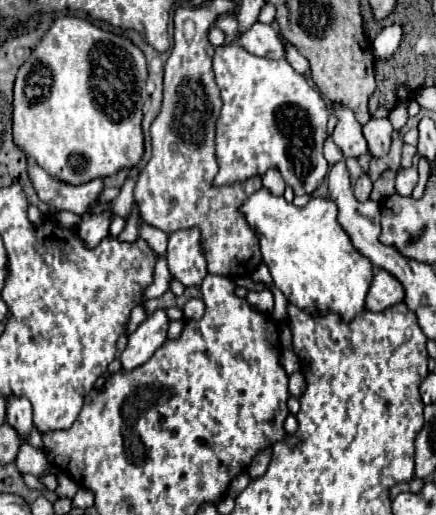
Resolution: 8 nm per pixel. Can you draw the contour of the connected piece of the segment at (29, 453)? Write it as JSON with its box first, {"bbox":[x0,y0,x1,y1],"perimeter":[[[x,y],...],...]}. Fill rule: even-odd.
{"bbox":[17,442,57,476],"perimeter":[[[27,442],[19,448],[19,454],[17,454],[17,466],[19,470],[25,474],[35,474],[35,476],[45,476],[45,474],[53,474],[57,476],[57,468],[53,468],[49,464],[49,460],[45,458],[45,454],[39,450],[39,448],[33,448],[29,446]]]}

